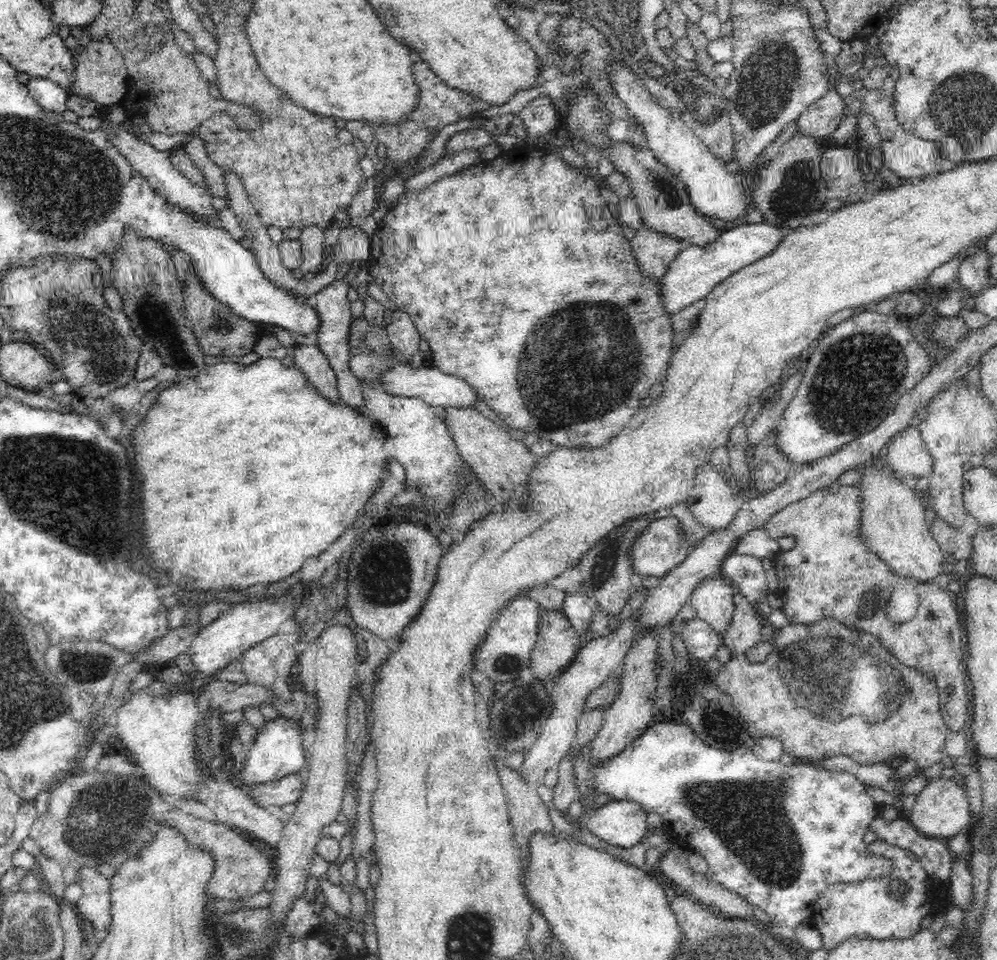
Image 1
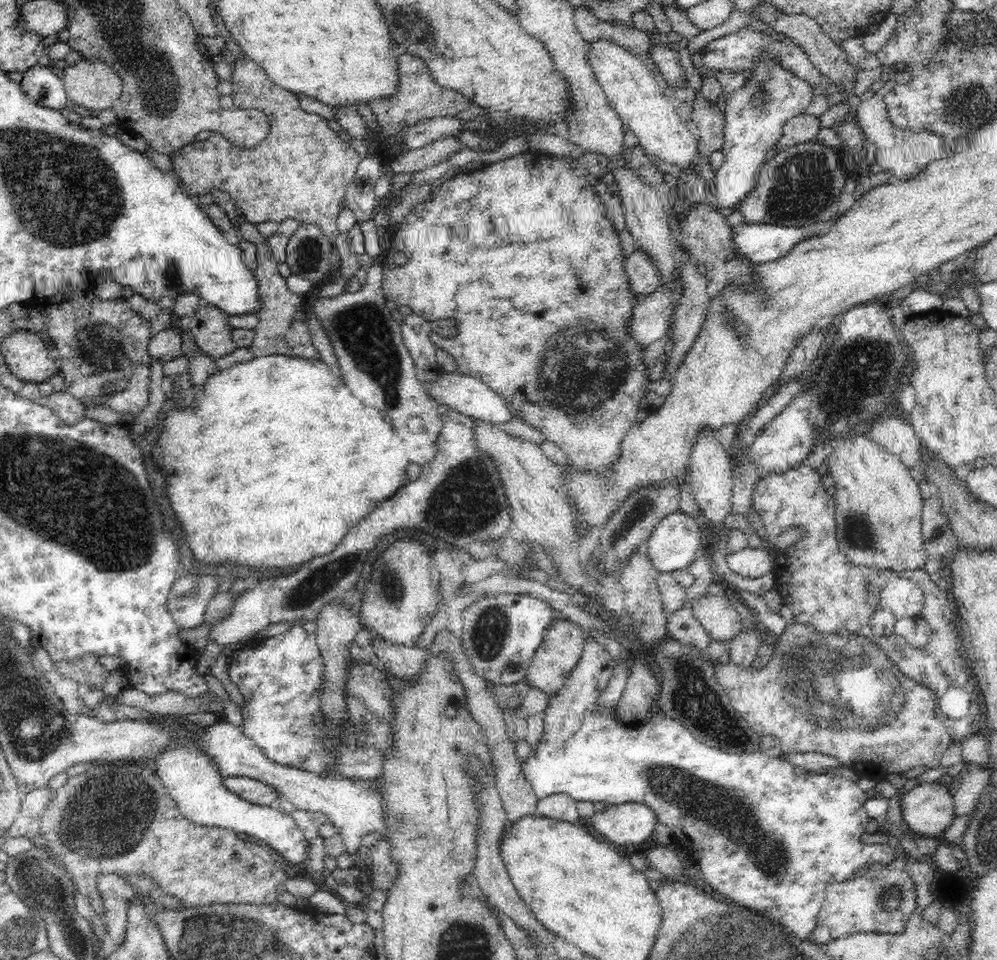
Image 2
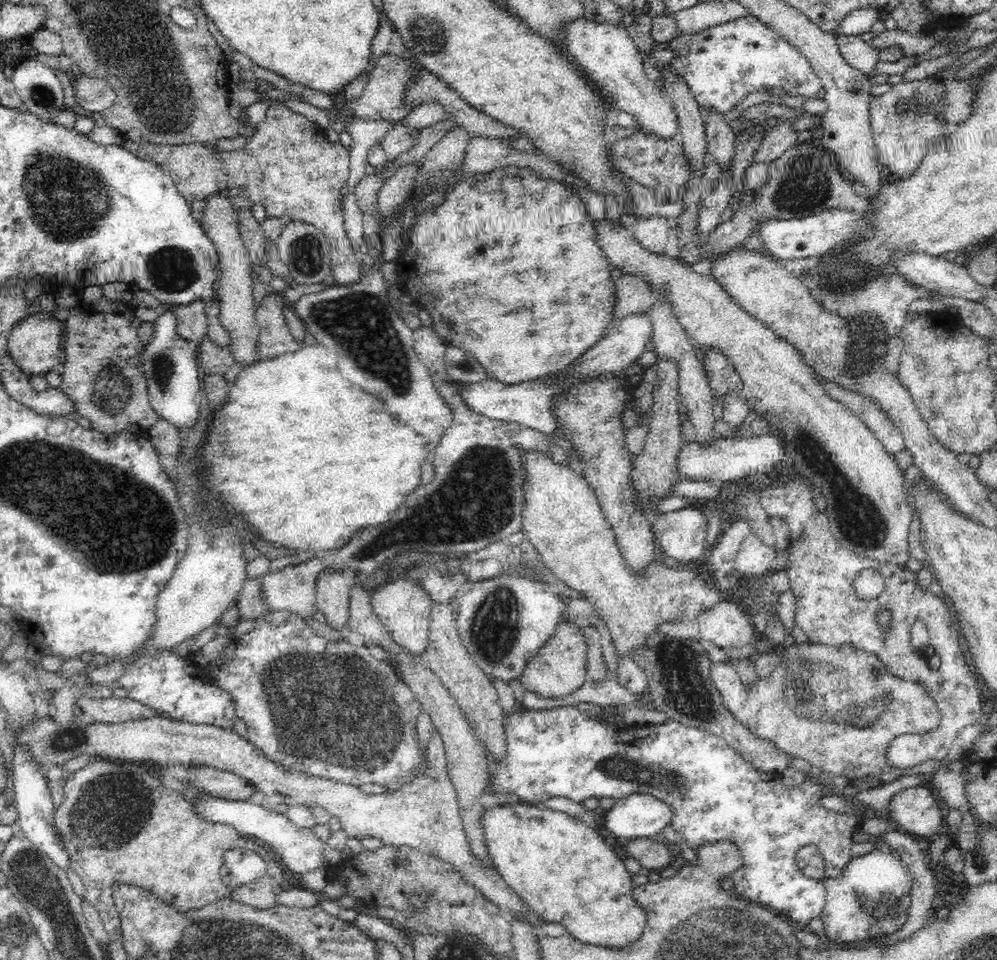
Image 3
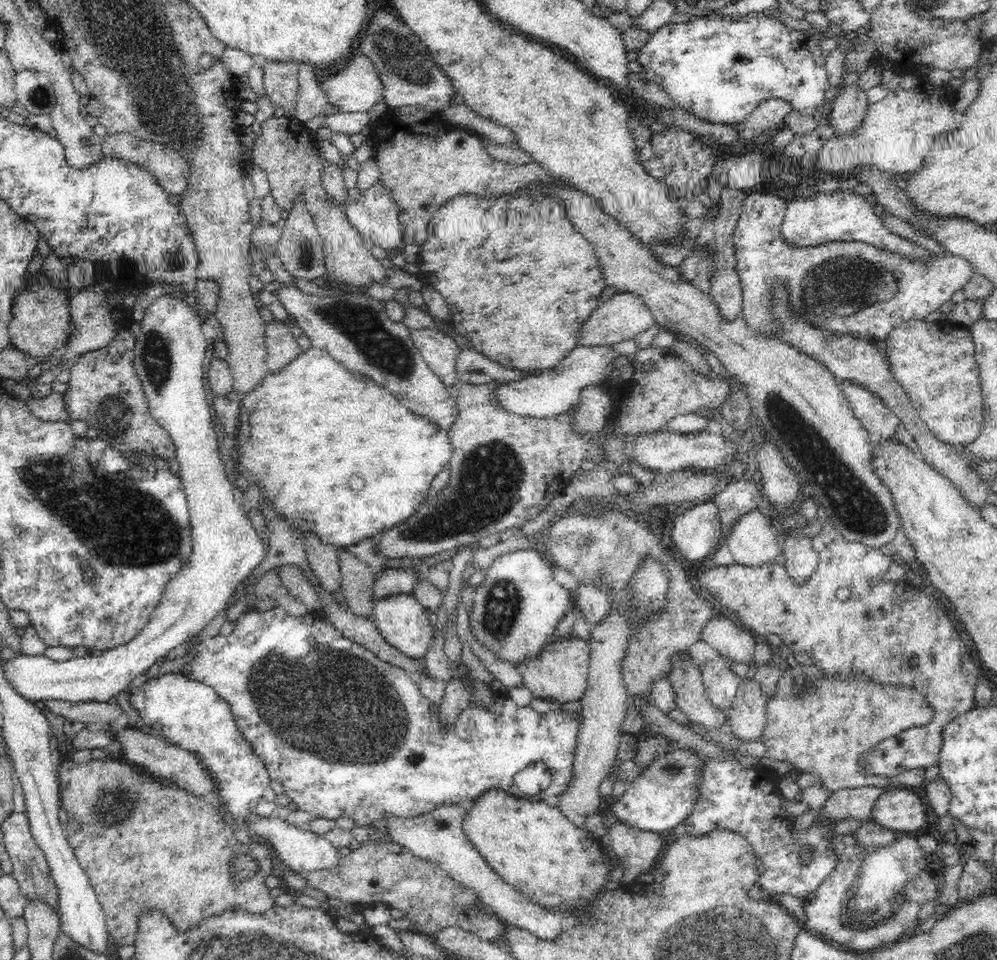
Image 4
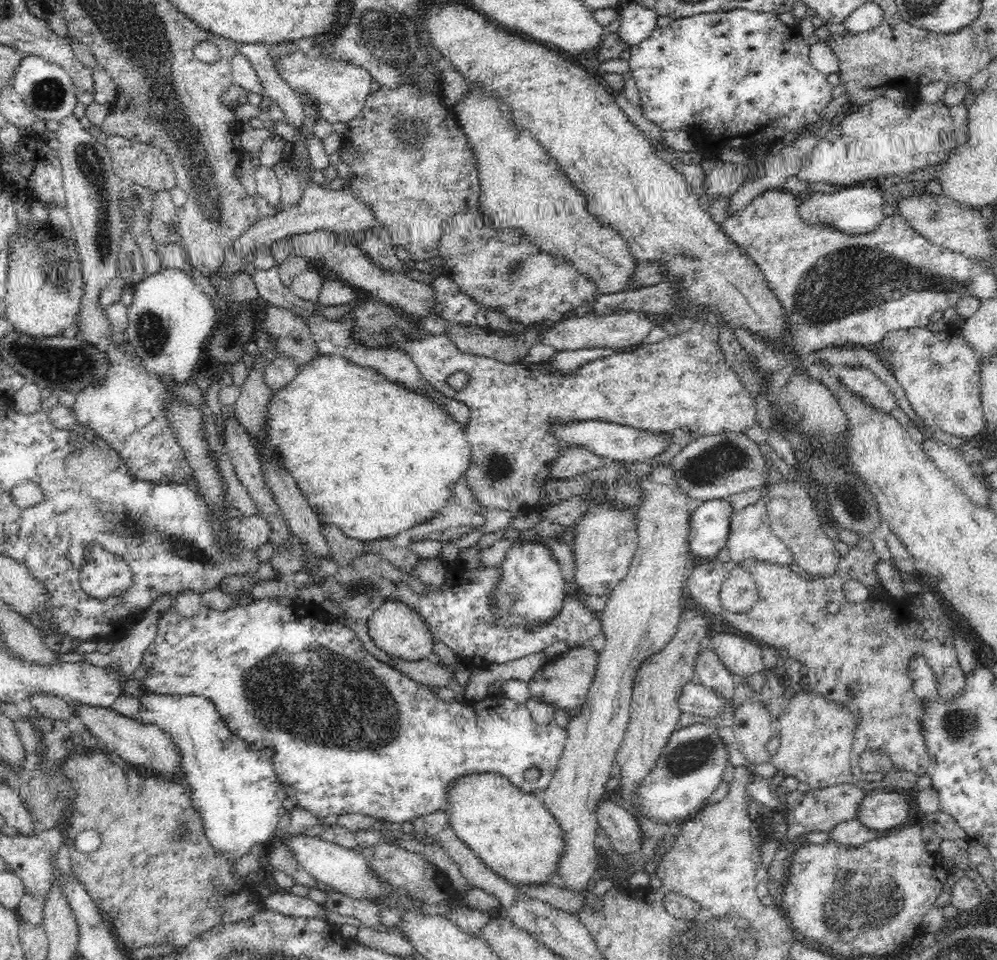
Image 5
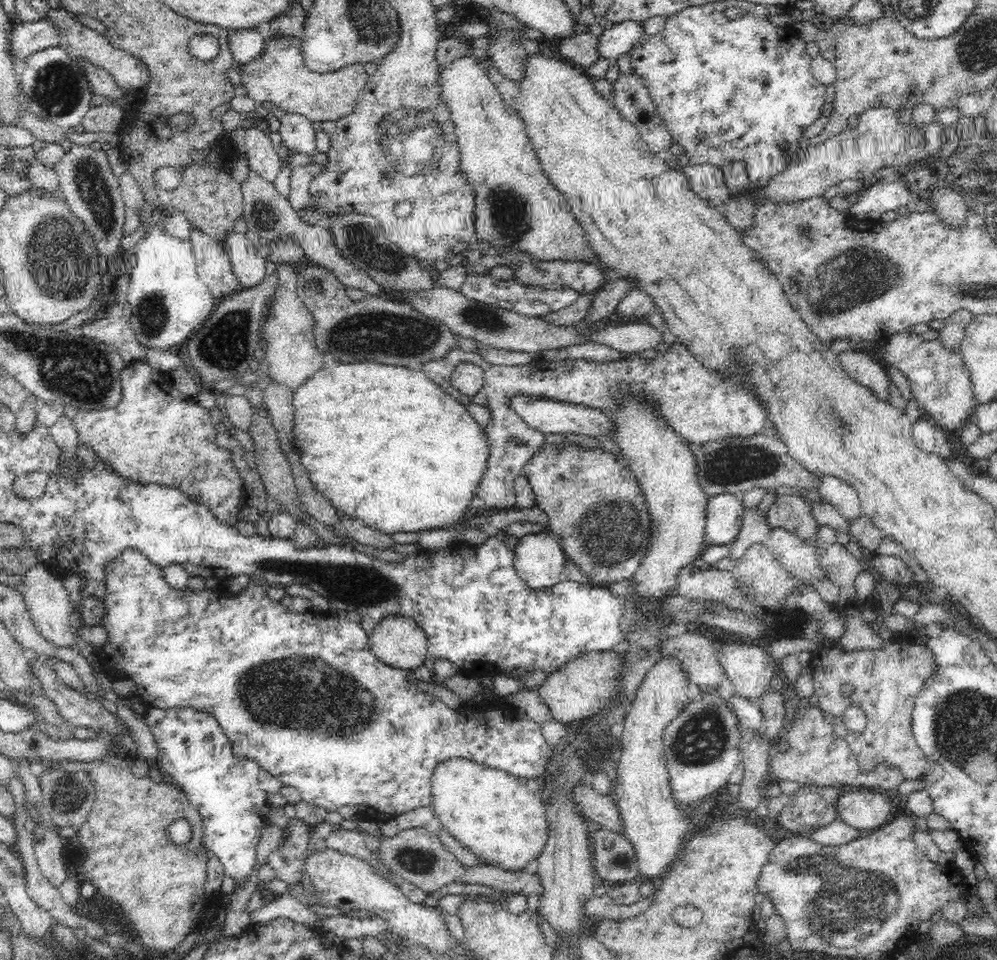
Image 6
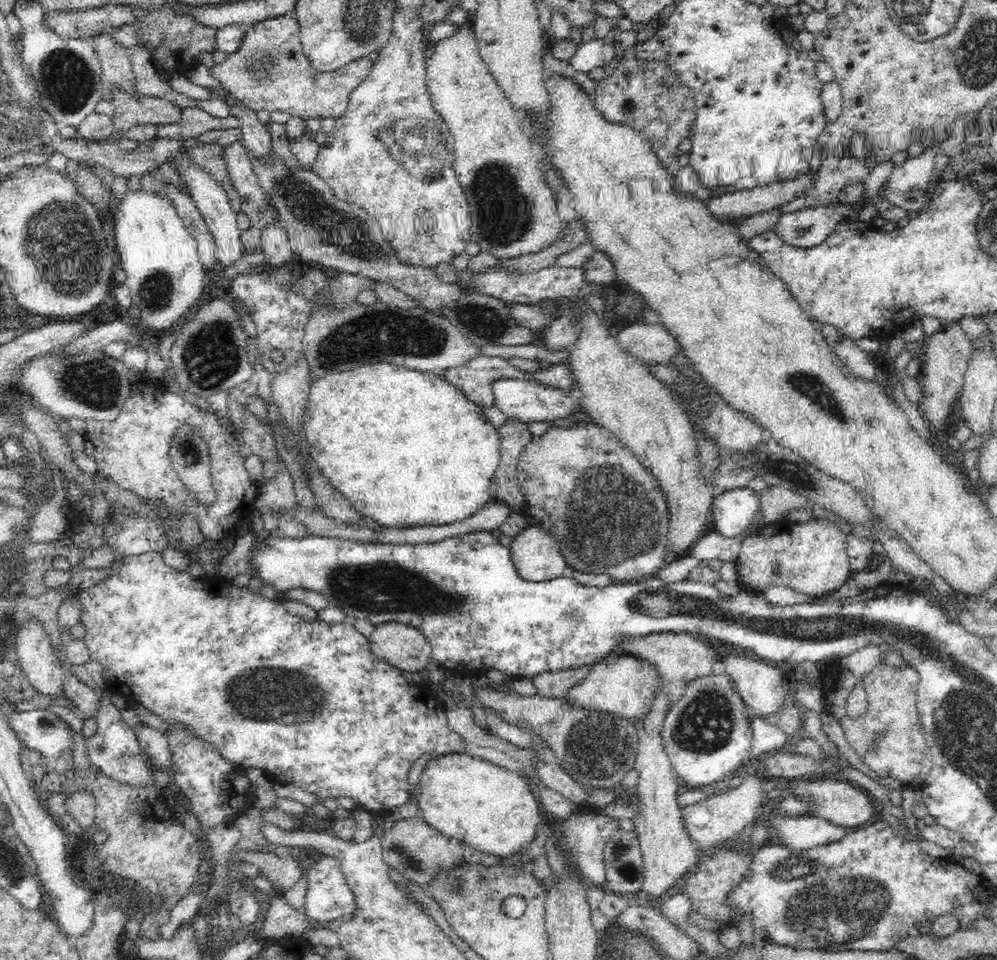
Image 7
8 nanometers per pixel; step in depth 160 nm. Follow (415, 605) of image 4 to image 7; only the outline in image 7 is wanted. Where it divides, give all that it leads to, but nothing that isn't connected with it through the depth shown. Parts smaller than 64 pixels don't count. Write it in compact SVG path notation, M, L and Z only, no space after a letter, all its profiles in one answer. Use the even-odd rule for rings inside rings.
M406 624L376 625L369 642L378 660L401 671L419 672L426 669L432 659L433 649L426 636Z

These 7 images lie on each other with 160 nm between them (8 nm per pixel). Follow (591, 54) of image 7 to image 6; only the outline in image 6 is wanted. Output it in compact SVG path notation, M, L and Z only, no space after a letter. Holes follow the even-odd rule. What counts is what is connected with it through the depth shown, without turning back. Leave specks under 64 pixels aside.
M624 20L614 23L599 35L597 49L601 58L616 58L626 54L644 35L643 23L635 20Z

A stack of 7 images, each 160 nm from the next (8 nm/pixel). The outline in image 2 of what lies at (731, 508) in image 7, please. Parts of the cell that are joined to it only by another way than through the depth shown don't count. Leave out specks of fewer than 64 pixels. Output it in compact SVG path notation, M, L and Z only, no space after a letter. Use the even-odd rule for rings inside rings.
M681 511L666 515L653 528L645 542L645 548L658 572L674 572L674 570L687 569L706 545L705 531L697 519Z

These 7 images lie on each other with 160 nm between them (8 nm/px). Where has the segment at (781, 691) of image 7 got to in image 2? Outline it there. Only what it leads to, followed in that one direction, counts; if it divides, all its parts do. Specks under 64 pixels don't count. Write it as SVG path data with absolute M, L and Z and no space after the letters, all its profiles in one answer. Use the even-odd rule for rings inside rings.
M705 593L698 598L698 602L692 604L692 610L694 617L700 622L704 631L712 636L712 642L716 641L726 644L743 632L743 618L724 595L720 596Z

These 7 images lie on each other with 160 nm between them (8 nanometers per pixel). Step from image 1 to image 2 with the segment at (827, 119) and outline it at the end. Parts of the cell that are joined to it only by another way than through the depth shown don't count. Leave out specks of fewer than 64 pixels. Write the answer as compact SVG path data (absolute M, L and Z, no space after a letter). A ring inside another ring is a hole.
M804 112L784 123L780 140L773 145L776 151L786 151L801 143L816 142L820 132L820 116Z

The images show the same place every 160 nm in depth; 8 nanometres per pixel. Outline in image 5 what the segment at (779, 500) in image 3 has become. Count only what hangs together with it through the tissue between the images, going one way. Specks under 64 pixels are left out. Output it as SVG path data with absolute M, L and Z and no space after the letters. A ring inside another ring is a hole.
M860 536L859 543L856 547L849 547L848 553L845 559L842 559L842 562L838 564L838 568L836 568L836 572L832 574L832 576L818 576L818 577L811 577L811 578L802 578L797 574L792 572L792 569L787 566L778 566L772 564L771 562L760 562L754 558L746 559L743 562L740 562L740 565L748 571L748 573L754 576L754 581L756 581L756 587L758 587L758 595L760 595L760 600L756 600L754 602L754 606L748 610L748 612L744 613L734 613L729 612L721 605L721 598L720 592L724 581L728 578L728 575L731 573L731 570L735 567L735 563L730 560L728 562L720 562L713 558L711 561L708 562L697 562L695 567L692 570L692 573L686 576L685 579L685 598L688 599L690 603L693 603L696 607L698 607L702 612L707 614L710 618L715 618L722 622L727 622L731 624L734 628L740 630L742 634L750 634L750 636L756 638L758 643L761 646L768 646L774 647L776 650L780 648L784 648L788 651L789 657L793 658L795 661L799 661L802 666L808 667L808 676L805 680L805 683L812 689L812 692L818 694L819 696L824 697L826 701L834 701L840 702L841 707L849 710L856 714L859 712L858 720L855 722L855 729L854 729L854 740L852 741L852 750L851 750L851 772L855 774L857 779L868 781L868 782L878 782L882 780L884 776L883 772L880 771L865 771L860 767L859 760L860 756L866 752L866 750L880 750L884 752L887 756L890 756L891 762L894 764L895 768L898 770L912 772L916 774L916 776L924 775L927 773L928 766L930 765L930 754L928 753L928 747L926 747L926 741L923 739L921 733L921 718L923 715L923 706L922 706L922 699L918 699L916 694L913 690L912 680L910 680L910 676L908 676L908 666L912 658L915 655L922 655L926 659L926 664L931 667L932 672L939 680L939 698L942 701L950 701L956 700L962 692L964 692L964 684L966 684L966 673L962 671L960 664L957 659L957 653L955 651L955 646L952 644L952 634L950 634L950 620L948 620L948 614L944 612L944 608L942 608L942 604L940 601L938 602L938 598L936 598L936 594L932 594L932 592L926 592L926 608L922 608L922 604L914 603L910 600L907 600L906 597L903 599L895 599L891 596L884 587L879 588L878 584L880 584L880 578L874 567L876 563L880 561L881 558L873 551L872 543L867 540L867 538ZM846 580L858 580L862 582L867 588L869 588L869 598L868 600L861 602L861 603L851 603L847 601L844 597L844 592L842 592L842 584ZM849 686L853 689L853 693L858 691L858 693L852 697L849 695Z

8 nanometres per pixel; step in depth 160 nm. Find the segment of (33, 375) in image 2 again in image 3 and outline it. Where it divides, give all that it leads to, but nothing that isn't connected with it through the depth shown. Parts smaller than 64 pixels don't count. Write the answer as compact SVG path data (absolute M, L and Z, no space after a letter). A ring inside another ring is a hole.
M38 311L35 314L22 317L22 320L14 325L8 336L7 351L26 376L47 376L51 372L52 366L56 366L62 358L63 336L64 325L62 325L62 321L54 319L54 315L50 315L50 313Z

